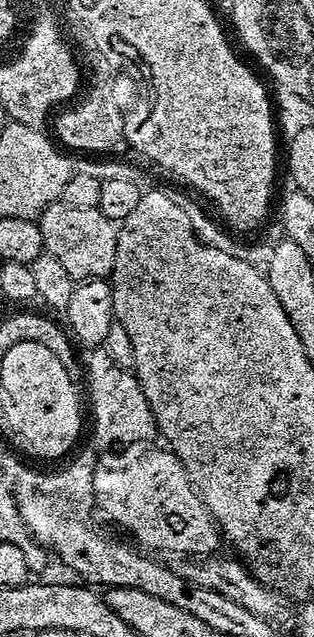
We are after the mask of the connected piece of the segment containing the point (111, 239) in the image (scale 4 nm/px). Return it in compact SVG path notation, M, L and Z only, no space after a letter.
M54 203L40 214L39 224L43 231L46 254L59 259L74 282L100 281L113 276L119 229L103 214L101 209L84 209L64 203Z

